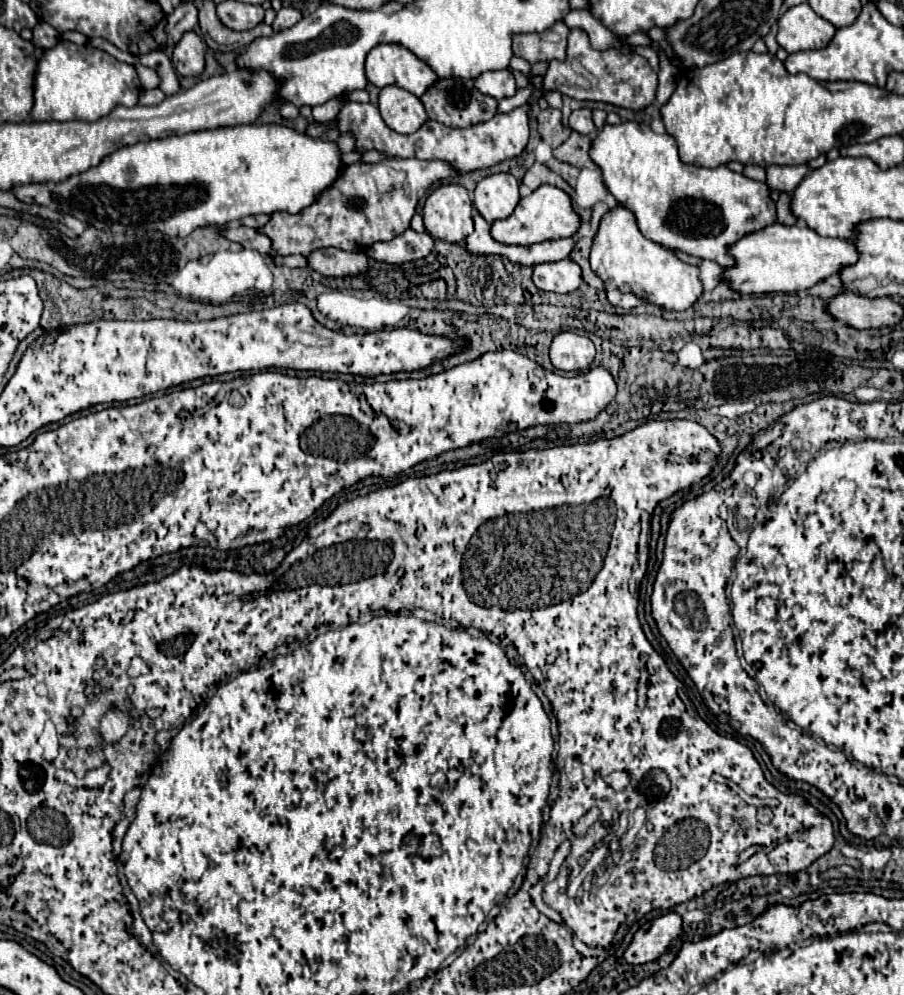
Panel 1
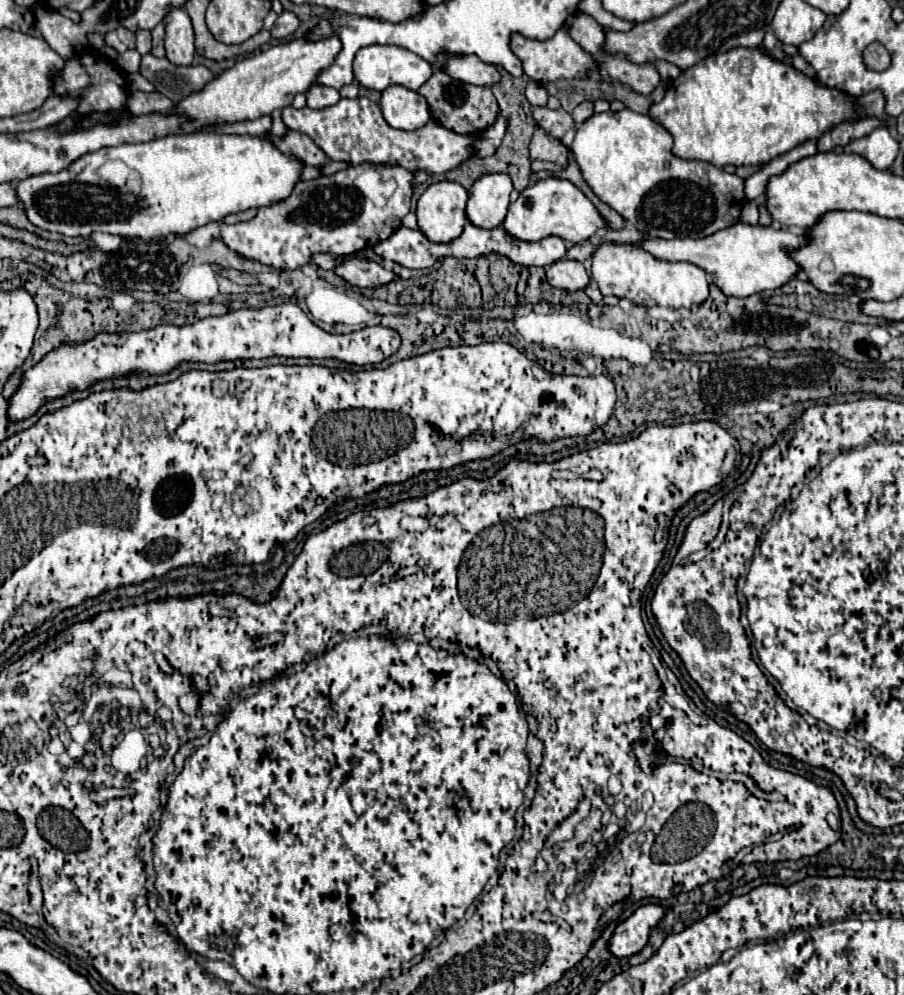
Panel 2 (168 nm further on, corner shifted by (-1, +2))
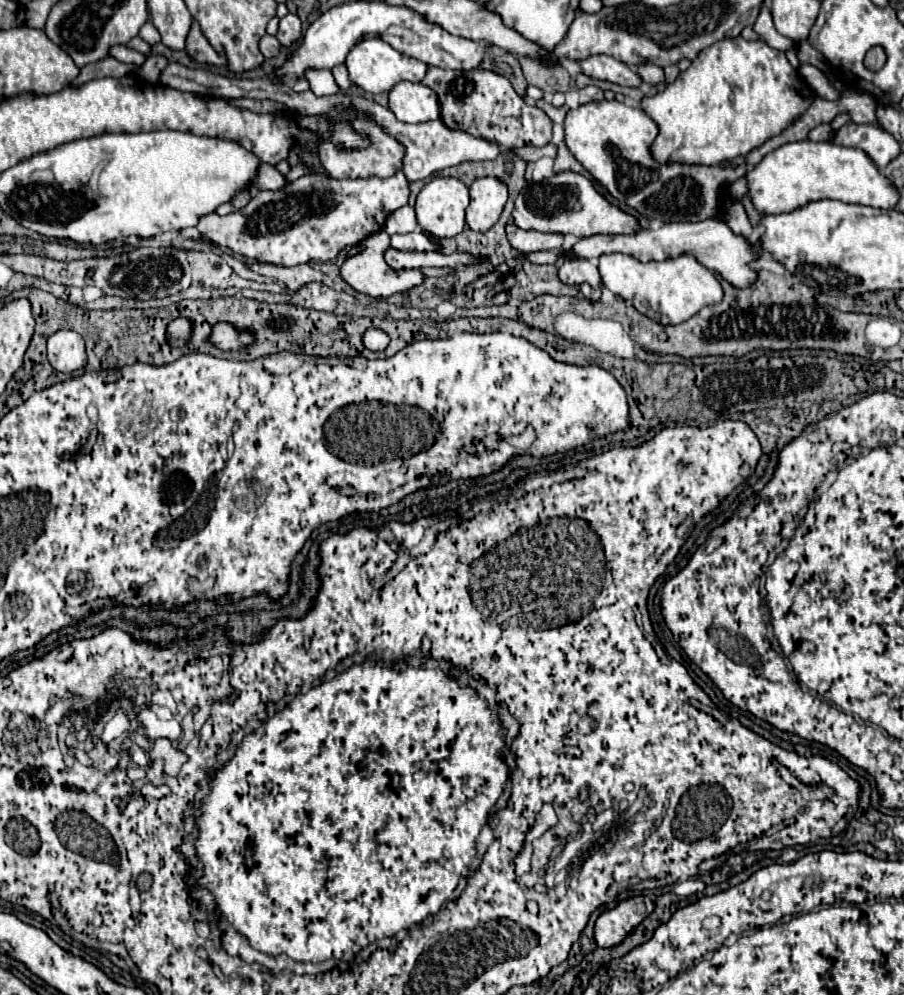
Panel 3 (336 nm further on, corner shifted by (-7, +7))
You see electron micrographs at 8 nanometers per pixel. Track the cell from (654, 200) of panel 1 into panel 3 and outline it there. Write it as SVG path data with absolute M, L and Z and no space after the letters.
M600 100L568 110L564 118L564 142L574 158L620 202L638 210L642 216L660 222L700 222L718 214L718 198L726 194L726 184L742 178L746 166L688 166L688 164L658 164L650 154L650 144L658 136L658 126L640 110L616 100Z

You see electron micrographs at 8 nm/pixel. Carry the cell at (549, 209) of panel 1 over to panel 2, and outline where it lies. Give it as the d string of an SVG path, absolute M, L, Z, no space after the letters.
M548 177L526 187L510 205L508 215L502 221L506 233L520 241L540 241L550 235L562 237L566 241L586 241L602 225L604 219L600 217L596 207L586 199L586 195L570 181L556 177Z

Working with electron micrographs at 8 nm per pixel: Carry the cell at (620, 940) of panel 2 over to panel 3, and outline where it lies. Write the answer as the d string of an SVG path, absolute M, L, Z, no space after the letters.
M632 896L622 900L604 918L602 914L598 916L594 926L596 944L600 948L612 948L620 944L652 910L654 902L648 896Z

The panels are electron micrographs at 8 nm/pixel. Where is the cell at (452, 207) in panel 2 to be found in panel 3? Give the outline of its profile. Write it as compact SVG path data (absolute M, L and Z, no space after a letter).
M456 178L430 180L416 198L418 226L436 238L450 238L464 230L468 188Z

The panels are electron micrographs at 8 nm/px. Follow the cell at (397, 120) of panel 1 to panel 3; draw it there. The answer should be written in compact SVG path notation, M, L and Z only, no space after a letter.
M398 82L390 90L390 110L402 122L428 122L440 118L438 96L424 84Z

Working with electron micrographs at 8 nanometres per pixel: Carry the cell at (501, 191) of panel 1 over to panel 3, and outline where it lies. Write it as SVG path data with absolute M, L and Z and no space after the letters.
M478 178L470 186L470 206L466 208L466 224L474 232L490 230L508 200L506 184L498 178Z

